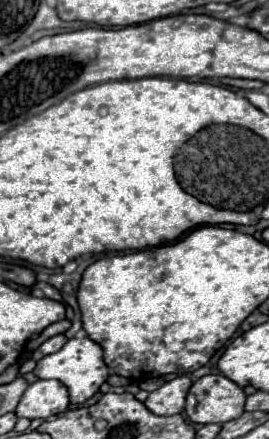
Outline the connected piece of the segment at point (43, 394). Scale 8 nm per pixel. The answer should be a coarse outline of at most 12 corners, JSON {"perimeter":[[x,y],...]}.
{"perimeter":[[54,379],[34,381],[16,415],[48,419],[68,407],[68,389]]}

